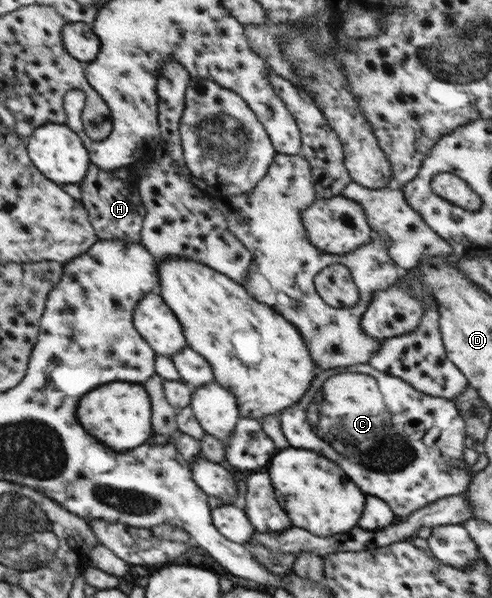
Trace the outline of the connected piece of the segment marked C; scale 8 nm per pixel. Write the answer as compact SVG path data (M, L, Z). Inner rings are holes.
M369 365L351 367L349 371L351 373L342 374L338 374L335 369L319 371L299 403L281 411L279 414L280 426L289 445L323 451L323 455L327 455L327 459L335 459L335 463L339 463L339 467L343 467L343 471L347 471L347 475L351 475L351 479L355 479L355 483L359 483L359 487L363 487L363 492L367 496L372 495L386 500L390 504L391 511L395 511L397 518L399 515L411 515L414 511L437 502L438 499L465 493L472 482L471 475L467 473L465 459L463 459L463 449L465 449L466 443L461 443L461 441L466 441L465 433L467 431L465 431L465 423L463 423L457 407L453 405L453 401L435 395L425 395L422 391L418 391L413 384L407 383L399 376L391 375L390 372L375 371ZM433 427L439 429L440 435L433 445L425 445L423 435ZM391 433L395 439L403 441L401 443L403 447L399 447L399 443L391 443L393 439L387 437Z

